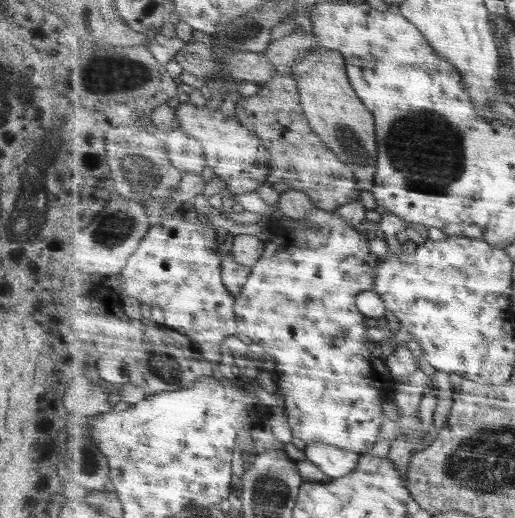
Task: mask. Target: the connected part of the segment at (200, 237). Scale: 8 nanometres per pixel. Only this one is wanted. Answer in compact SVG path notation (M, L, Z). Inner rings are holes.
M199 215L199 223L183 220L182 216L165 219L150 229L141 243L140 249L132 255L129 266L123 272L125 292L139 298L145 304L161 306L167 312L167 324L171 328L189 328L177 330L197 342L223 342L227 336L237 334L237 298L224 282L224 258L219 254L218 246L222 235L207 223L206 215Z

